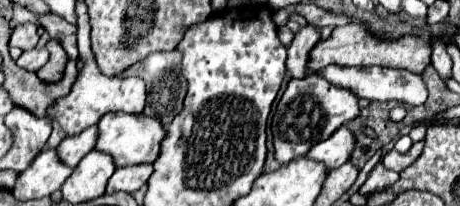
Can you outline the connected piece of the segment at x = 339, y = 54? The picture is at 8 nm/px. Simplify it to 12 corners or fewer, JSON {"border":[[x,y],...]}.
{"border":[[361,24],[333,30],[311,50],[327,64],[405,68],[421,74],[431,40],[379,40]]}

